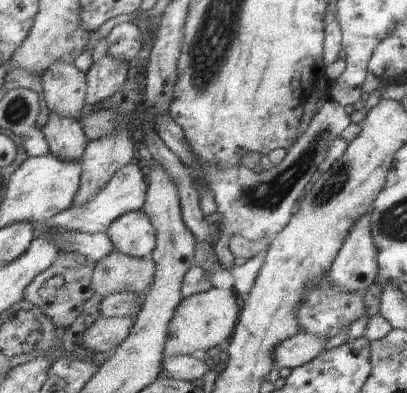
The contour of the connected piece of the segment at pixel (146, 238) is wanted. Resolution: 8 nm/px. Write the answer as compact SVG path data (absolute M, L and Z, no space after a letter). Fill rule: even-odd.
M143 209L124 214L115 220L107 234L117 251L134 258L151 258L158 248L157 230Z

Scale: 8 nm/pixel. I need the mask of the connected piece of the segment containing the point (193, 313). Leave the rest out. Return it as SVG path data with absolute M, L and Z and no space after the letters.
M213 288L208 292L185 298L179 304L174 320L171 322L171 334L165 348L166 357L193 355L198 351L208 351L209 348L219 348L227 341L231 341L241 310L241 299L233 289Z

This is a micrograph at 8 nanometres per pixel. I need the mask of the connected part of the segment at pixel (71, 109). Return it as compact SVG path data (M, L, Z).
M59 61L53 64L53 68L49 68L42 76L45 87L46 101L49 108L57 114L61 114L63 118L74 118L81 120L81 110L86 104L88 93L88 78L85 72L81 72L77 65L68 62Z

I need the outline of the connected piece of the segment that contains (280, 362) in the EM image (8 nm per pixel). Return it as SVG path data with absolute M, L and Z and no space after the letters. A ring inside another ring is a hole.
M303 332L287 338L274 349L275 369L288 368L293 372L298 367L312 362L325 352L328 340Z

